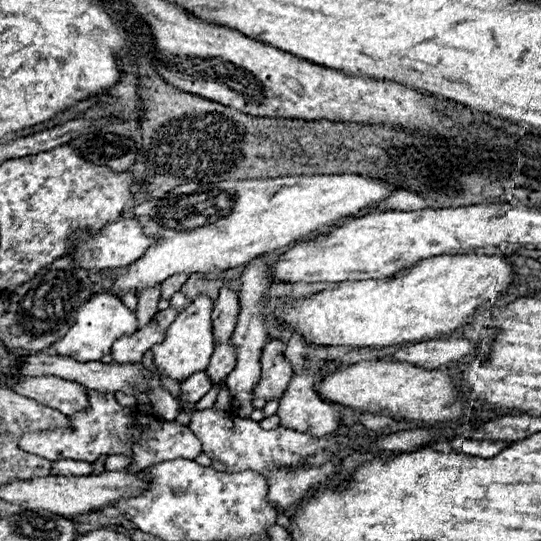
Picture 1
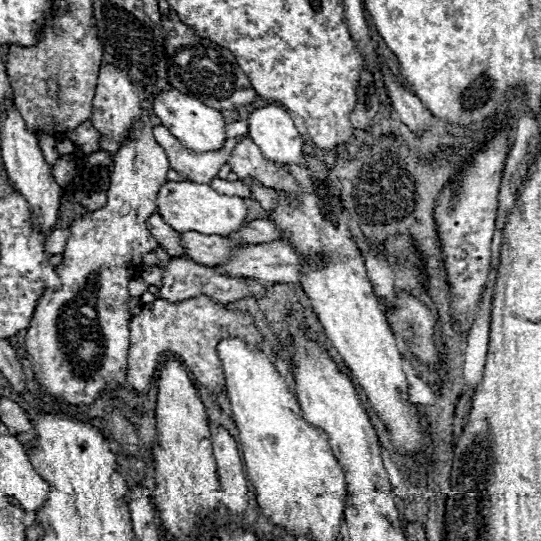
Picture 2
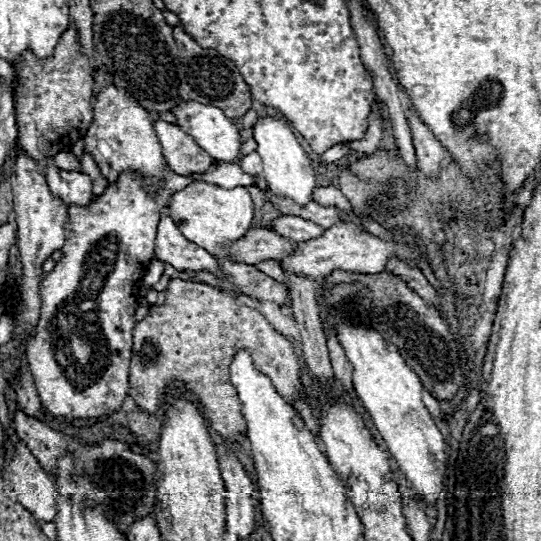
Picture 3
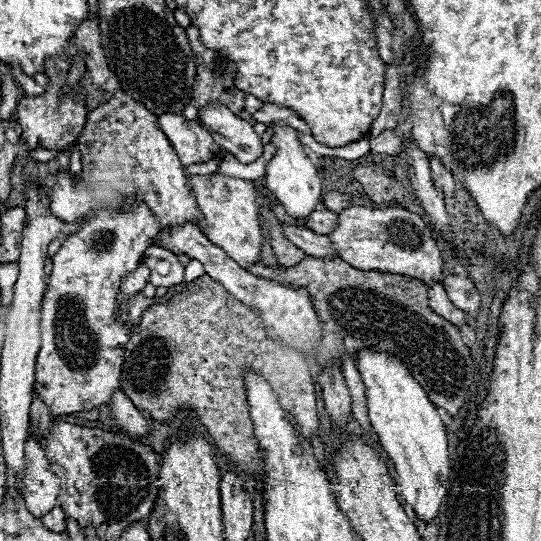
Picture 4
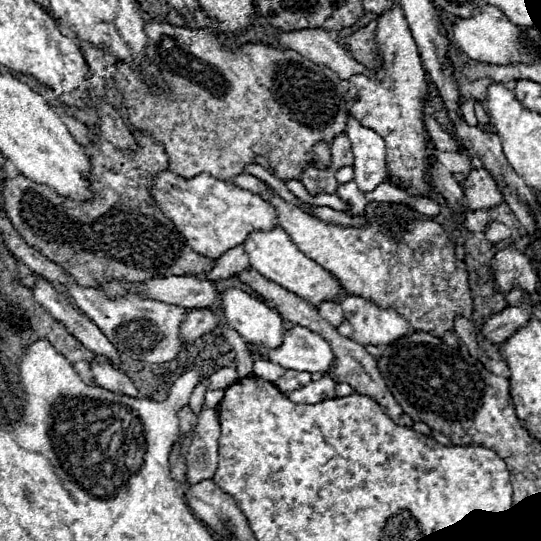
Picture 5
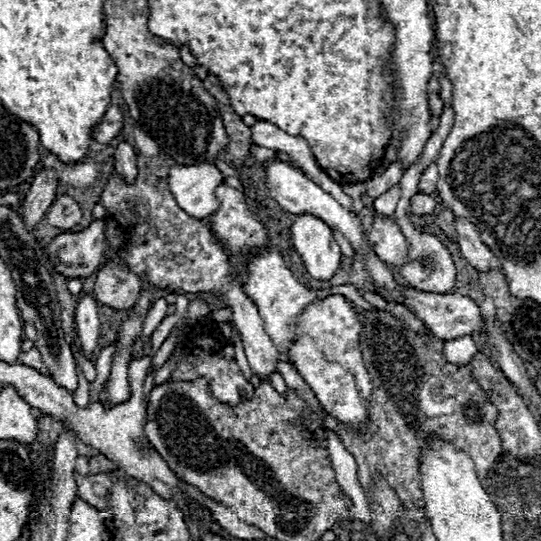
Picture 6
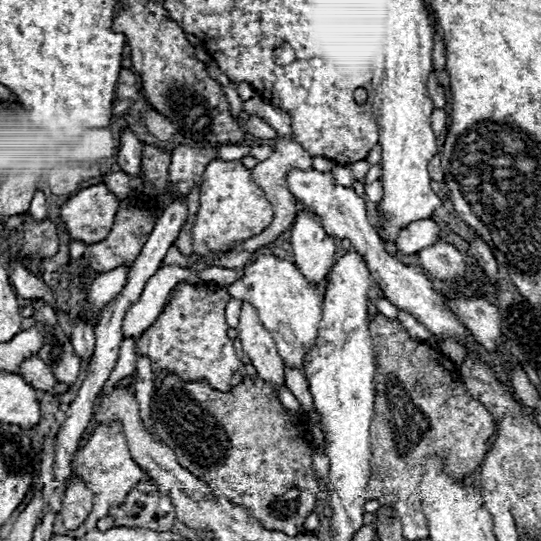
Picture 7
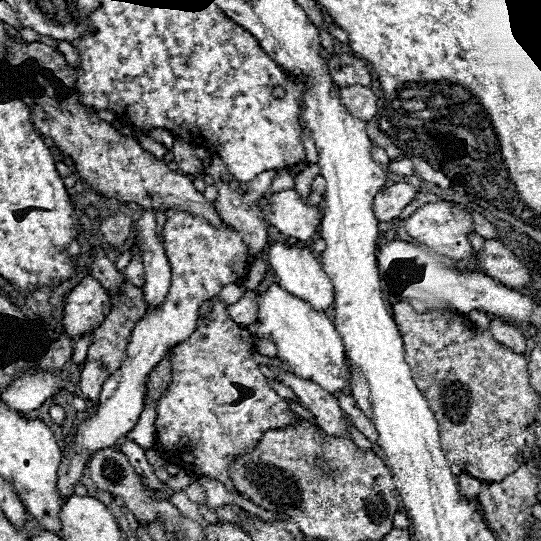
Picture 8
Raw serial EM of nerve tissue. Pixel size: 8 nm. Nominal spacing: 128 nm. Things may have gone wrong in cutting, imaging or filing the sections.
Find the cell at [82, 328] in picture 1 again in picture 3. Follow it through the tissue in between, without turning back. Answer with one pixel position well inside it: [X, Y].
[222, 140]

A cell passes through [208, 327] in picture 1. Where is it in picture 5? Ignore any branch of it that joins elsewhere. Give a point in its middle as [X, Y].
[271, 252]

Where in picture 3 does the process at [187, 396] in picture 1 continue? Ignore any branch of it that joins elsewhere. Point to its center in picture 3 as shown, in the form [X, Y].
[184, 255]

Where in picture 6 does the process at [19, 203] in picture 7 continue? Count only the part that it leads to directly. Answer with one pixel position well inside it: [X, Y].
[43, 192]

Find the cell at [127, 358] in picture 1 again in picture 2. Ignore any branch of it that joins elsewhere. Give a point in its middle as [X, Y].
[198, 168]

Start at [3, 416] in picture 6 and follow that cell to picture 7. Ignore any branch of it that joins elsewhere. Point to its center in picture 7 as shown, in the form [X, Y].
[14, 402]

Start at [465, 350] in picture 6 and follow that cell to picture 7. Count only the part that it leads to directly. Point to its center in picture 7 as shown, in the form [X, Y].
[456, 353]

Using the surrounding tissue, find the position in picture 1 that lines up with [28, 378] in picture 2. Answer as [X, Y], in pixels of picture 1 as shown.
[329, 529]

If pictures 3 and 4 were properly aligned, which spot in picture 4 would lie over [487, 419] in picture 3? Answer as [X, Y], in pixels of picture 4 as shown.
[483, 415]

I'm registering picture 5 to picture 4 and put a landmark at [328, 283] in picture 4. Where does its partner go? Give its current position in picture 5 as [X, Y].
[191, 257]

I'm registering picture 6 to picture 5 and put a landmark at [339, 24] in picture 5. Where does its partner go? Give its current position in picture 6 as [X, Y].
[118, 467]

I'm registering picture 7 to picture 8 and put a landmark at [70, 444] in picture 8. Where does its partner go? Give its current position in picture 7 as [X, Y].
[35, 327]

